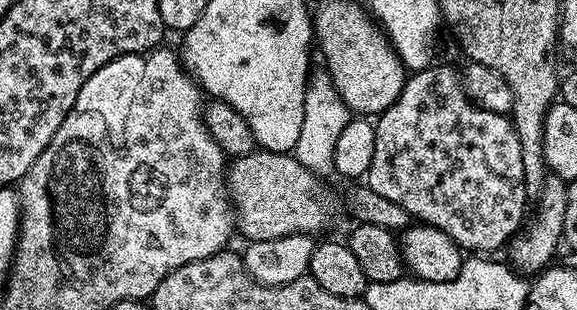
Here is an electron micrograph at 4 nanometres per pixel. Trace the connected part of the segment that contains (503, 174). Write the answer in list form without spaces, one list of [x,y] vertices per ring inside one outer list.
[[[429,65],[423,71],[417,71],[407,76],[407,83],[401,91],[401,95],[388,109],[380,113],[375,120],[376,140],[374,141],[373,163],[366,174],[367,186],[374,189],[374,193],[382,193],[389,201],[394,201],[394,205],[402,205],[406,213],[413,220],[429,227],[442,229],[455,241],[461,249],[468,253],[496,253],[500,246],[507,244],[521,230],[525,222],[524,206],[530,203],[524,184],[524,174],[522,173],[522,145],[518,141],[516,125],[507,114],[499,115],[490,113],[482,109],[477,103],[473,103],[468,92],[464,89],[462,75],[459,70],[452,67],[436,67]]]

